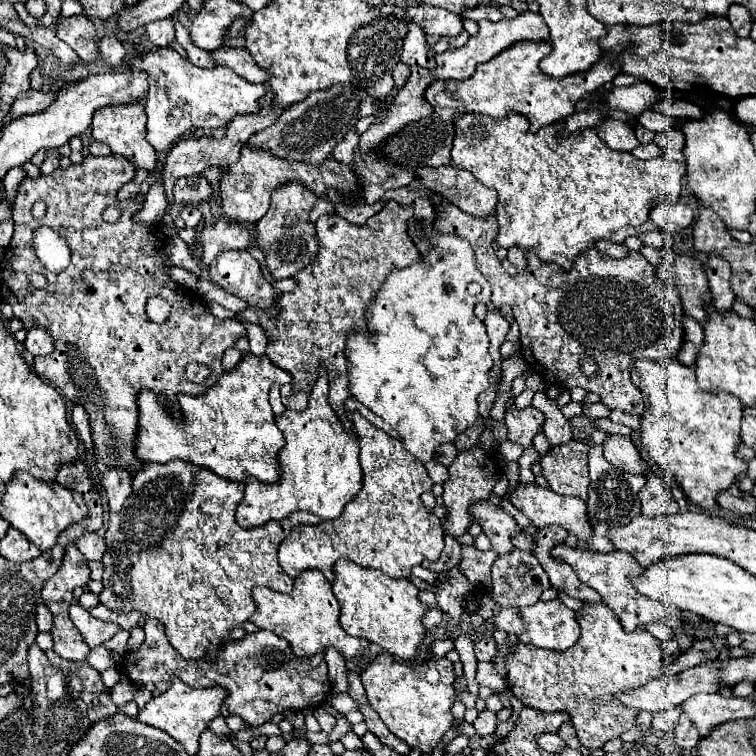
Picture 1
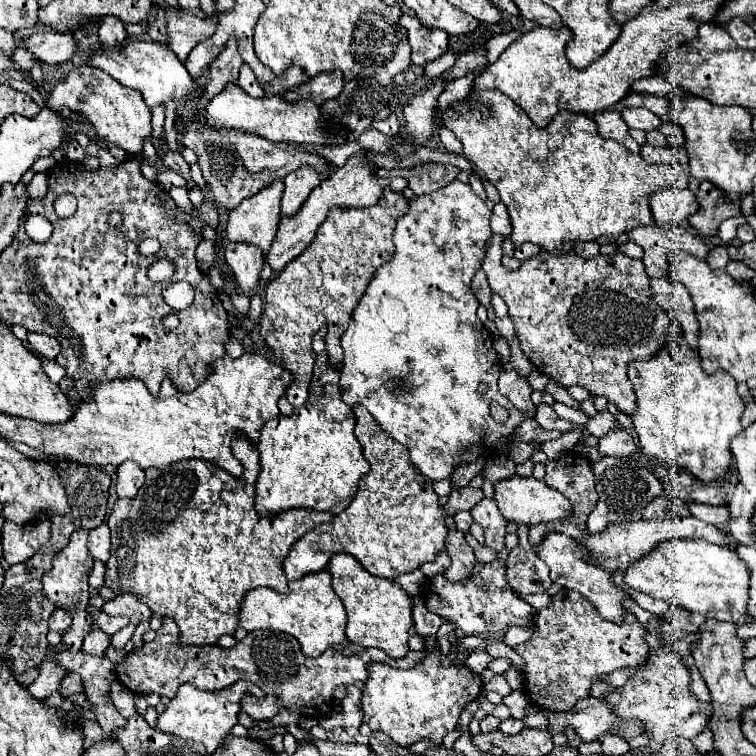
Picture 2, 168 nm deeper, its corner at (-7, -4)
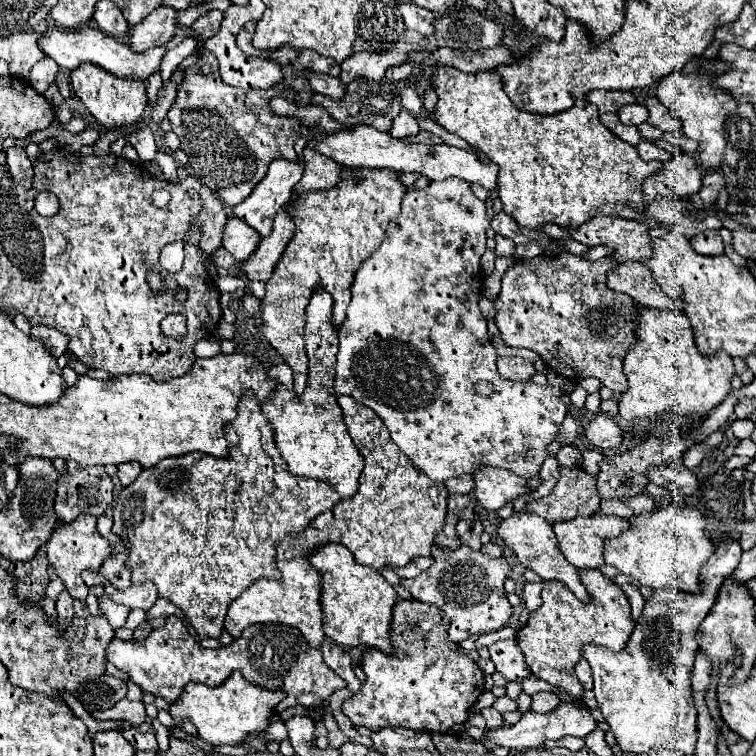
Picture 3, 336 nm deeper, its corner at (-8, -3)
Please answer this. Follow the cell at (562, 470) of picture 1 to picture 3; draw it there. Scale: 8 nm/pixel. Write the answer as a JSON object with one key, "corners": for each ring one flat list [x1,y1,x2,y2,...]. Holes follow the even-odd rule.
{"corners":[[561,467,557,485,547,497,533,499,525,511,541,515,547,523,589,517,599,507,601,499,595,487,595,477,581,467]]}

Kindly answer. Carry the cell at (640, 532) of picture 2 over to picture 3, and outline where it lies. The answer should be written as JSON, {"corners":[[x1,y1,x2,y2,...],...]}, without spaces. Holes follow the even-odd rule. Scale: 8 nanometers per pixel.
{"corners":[[591,515,591,517,575,517,571,521,561,521,561,523,553,523,553,533,557,537,557,545,559,551,565,555,565,559,575,565,577,569,599,569,605,561,603,561,603,543,605,539,617,537,627,529,627,519,609,515,609,517,599,517,599,515]]}

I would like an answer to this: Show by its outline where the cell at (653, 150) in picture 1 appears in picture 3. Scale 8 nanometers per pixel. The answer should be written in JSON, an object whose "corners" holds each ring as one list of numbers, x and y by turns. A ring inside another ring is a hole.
{"corners":[[645,139,637,145,637,153,639,153,639,157,641,157,643,161,651,161,651,159,655,159,655,161,665,163,665,161,671,157,665,149,661,149,661,147,657,147,655,143,645,141]]}

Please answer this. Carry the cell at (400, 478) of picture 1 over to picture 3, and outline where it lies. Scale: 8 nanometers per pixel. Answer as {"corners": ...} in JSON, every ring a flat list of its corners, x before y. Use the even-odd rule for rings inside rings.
{"corners":[[349,395,339,397,337,401,341,405,347,431,365,461,359,477,359,489,351,499,339,501,331,511,317,515,317,519,313,519,299,535,285,535,275,547,277,559,285,561,291,557,307,557,307,553,313,553,325,543,345,545,359,565,373,569,403,567,417,555,429,557,431,543,435,543,435,535,441,531,447,513,449,491,445,483,435,483,423,475,423,471,419,471,407,455,391,443,387,427,369,407,363,407,363,403]]}

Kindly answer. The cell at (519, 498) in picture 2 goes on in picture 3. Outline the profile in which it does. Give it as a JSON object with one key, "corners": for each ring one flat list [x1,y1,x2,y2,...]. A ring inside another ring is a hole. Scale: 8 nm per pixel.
{"corners":[[483,465,473,473,473,495,487,509,501,509,507,501,517,499,519,495,529,495,527,479,499,467]]}

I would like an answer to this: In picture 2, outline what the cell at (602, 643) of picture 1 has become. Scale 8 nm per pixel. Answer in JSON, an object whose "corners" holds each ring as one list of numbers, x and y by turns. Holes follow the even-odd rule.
{"corners":[[566,590,552,596,546,610,538,614,538,626,532,638,514,648,524,658,524,694,530,704,546,712,572,712,580,698,590,696,594,682,620,668,636,668,648,660,646,626,634,614,626,622,614,624,598,616,594,606,578,592]]}

